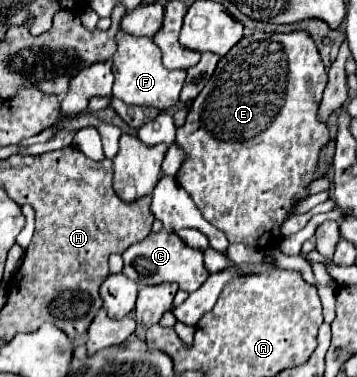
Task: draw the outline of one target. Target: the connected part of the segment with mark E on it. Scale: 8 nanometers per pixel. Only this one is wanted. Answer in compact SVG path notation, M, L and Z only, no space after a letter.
M258 31L252 37L244 37L220 59L214 75L192 101L186 123L176 133L176 143L186 151L186 161L176 181L192 197L202 217L224 231L228 241L246 243L256 249L278 245L282 241L282 223L308 197L306 187L322 177L318 175L318 163L322 147L330 137L326 123L318 121L316 113L324 87L326 69L308 33L270 35Z

